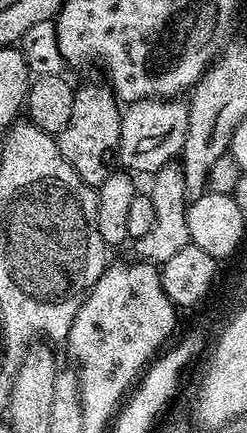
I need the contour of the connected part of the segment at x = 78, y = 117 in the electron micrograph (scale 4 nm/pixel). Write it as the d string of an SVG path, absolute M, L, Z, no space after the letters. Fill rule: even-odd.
M107 84L84 85L76 89L70 123L66 123L66 127L56 137L56 142L66 163L70 163L70 167L74 167L74 171L78 171L78 175L82 175L88 185L98 187L114 171L114 162L120 151L121 116L121 102L117 101L115 93Z

